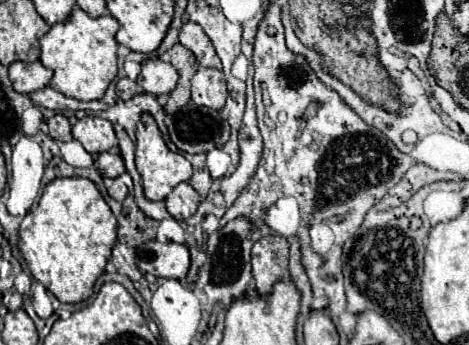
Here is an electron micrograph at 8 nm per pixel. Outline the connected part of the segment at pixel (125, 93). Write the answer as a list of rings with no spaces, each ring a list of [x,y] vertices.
[[[124,77],[124,79],[120,79],[120,81],[116,83],[116,93],[118,93],[120,99],[128,101],[128,99],[132,99],[132,97],[138,93],[138,91],[136,91],[136,83],[134,83],[132,79]]]

